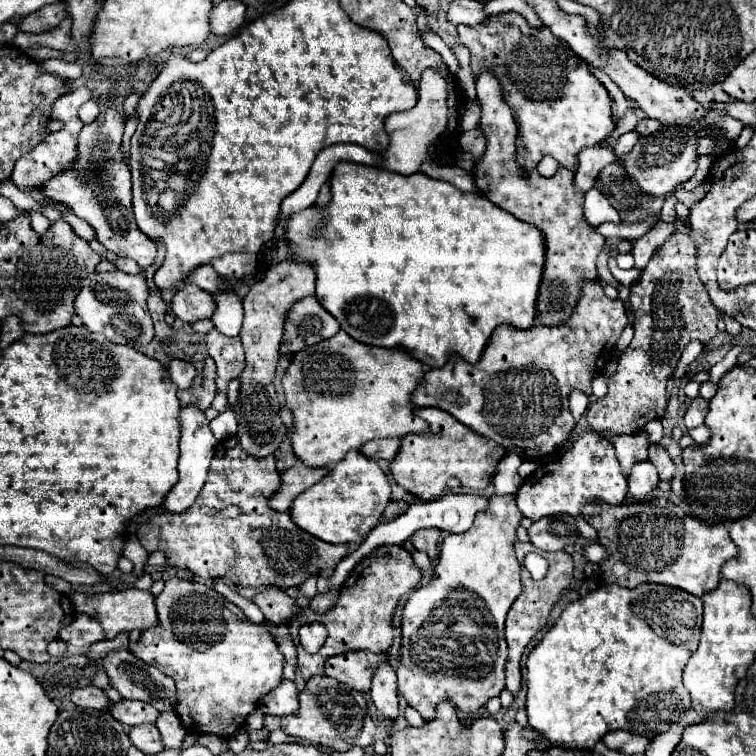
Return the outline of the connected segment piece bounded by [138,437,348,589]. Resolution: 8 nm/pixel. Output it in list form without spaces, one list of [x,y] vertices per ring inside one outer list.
[[[226,437],[216,445],[208,479],[202,491],[198,493],[194,505],[184,513],[166,511],[154,521],[148,521],[140,527],[138,539],[150,553],[164,551],[168,565],[188,569],[202,579],[220,577],[232,581],[236,587],[298,587],[310,575],[332,571],[348,553],[348,545],[332,545],[322,539],[316,539],[314,535],[308,535],[308,531],[292,523],[290,511],[272,511],[268,507],[268,499],[272,497],[272,493],[276,493],[276,489],[280,489],[280,473],[276,469],[274,455],[254,459],[242,451],[238,439]]]

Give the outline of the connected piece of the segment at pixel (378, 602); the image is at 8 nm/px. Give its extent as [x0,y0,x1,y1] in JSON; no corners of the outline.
[290,545,422,681]

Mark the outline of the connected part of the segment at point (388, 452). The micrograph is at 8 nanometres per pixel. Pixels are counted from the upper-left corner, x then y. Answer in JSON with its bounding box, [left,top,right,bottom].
[360,439,400,461]

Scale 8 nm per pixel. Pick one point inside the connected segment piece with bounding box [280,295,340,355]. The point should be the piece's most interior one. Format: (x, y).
(307, 323)

